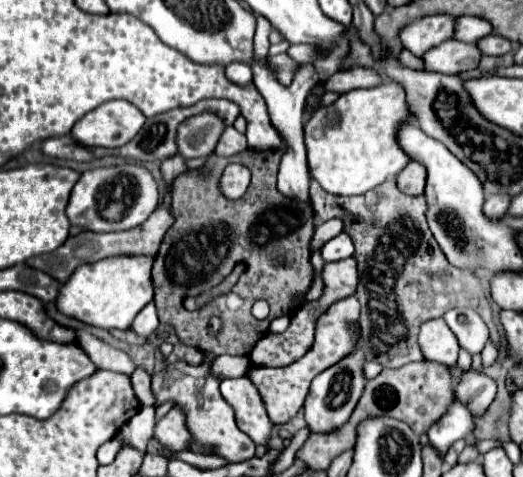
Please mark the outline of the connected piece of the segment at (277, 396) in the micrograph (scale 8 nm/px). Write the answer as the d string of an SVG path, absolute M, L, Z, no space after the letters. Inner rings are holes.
M356 297L342 299L338 303L338 307L326 311L326 315L322 315L318 319L316 341L314 341L314 345L310 347L310 351L304 357L300 357L298 361L285 367L261 366L250 370L249 378L256 385L264 401L268 415L275 424L286 423L298 413L298 409L304 405L304 399L308 395L310 381L318 373L326 371L328 367L336 365L338 361L342 361L344 357L348 357L348 355L354 353L356 343L358 343L358 315L360 315L360 303L358 303L358 299ZM258 378L262 379L262 381L258 380ZM286 405L290 405L290 407L286 407Z

